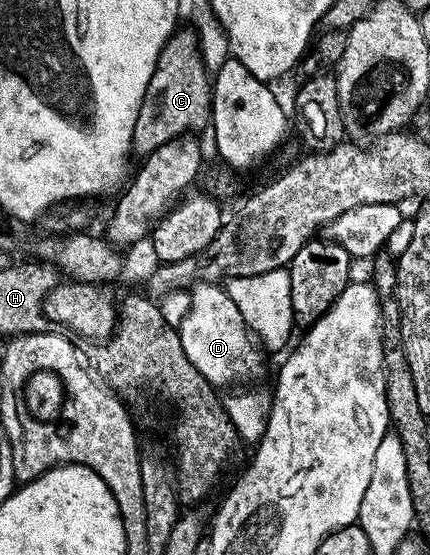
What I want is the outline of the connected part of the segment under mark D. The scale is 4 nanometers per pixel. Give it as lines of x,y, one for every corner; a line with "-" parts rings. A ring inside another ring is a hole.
199,281
189,293
190,311
176,329
180,344
184,344
184,356
188,356
196,372
200,372
200,376
204,376
214,388
219,388
225,382
242,384
245,378
256,377
262,370
263,351
247,330
246,321
240,316
230,295
221,285
204,281

